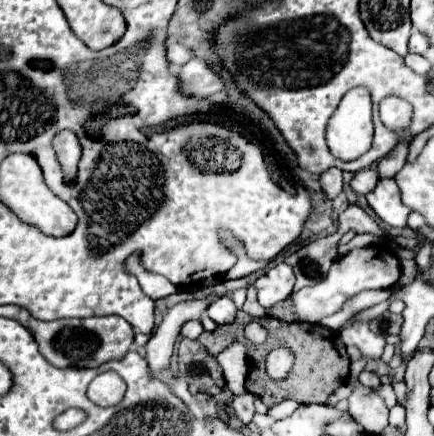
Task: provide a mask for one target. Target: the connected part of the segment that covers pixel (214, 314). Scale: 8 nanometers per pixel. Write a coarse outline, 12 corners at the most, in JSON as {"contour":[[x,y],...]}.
{"contour":[[229,295],[217,297],[207,315],[217,323],[233,323],[237,307]]}

